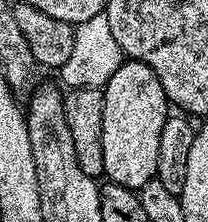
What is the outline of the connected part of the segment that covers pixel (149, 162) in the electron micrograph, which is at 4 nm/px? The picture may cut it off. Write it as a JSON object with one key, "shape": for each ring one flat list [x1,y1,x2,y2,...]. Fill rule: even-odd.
{"shape":[[124,60,102,87,105,112,101,116,101,148,105,152,106,181,136,192,157,177,157,156,161,152,161,128,169,117,167,94,149,64]]}

